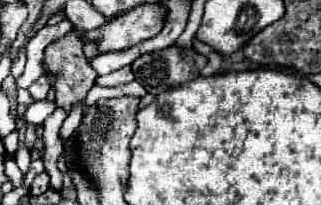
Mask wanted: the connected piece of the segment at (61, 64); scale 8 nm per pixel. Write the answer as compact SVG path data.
M74 29L44 49L42 65L44 65L48 77L56 77L56 81L52 81L50 85L56 91L56 105L64 107L66 111L70 111L72 103L86 97L86 93L90 91L90 87L94 85L94 79L96 79L96 71L92 69L92 65L88 65L84 51L82 51L82 41Z

